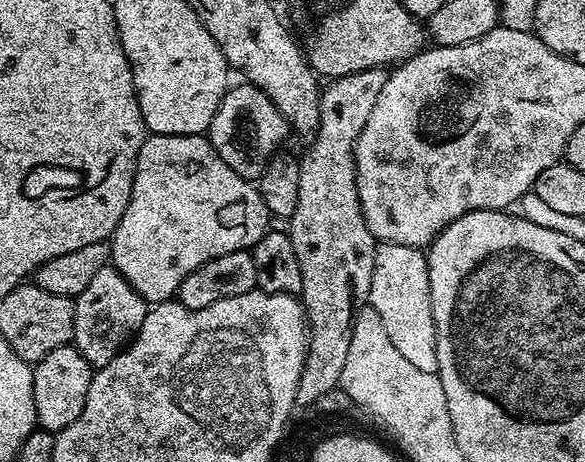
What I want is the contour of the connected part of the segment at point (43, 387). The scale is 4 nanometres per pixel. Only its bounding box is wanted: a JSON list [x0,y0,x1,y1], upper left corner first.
[32,344,94,433]

